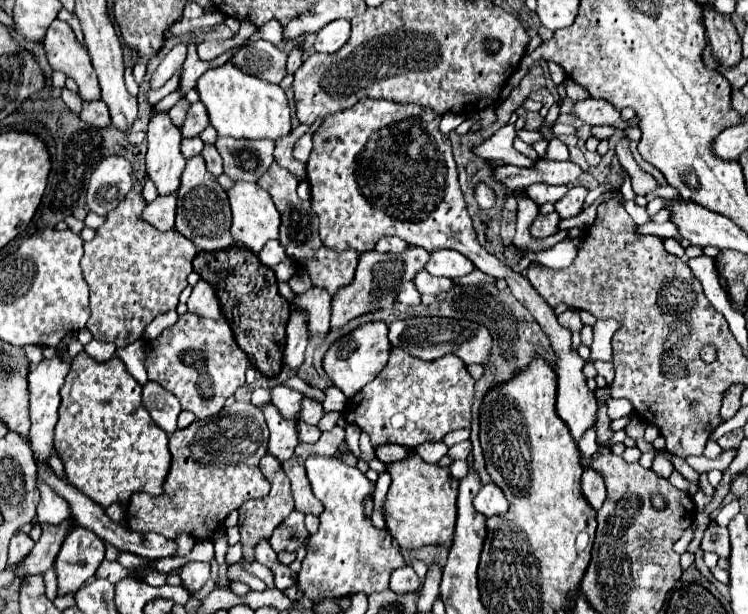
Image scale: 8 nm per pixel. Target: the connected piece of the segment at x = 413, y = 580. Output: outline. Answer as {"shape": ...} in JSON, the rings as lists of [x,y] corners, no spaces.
{"shape":[[[405,565],[405,567],[401,567],[401,569],[395,569],[395,573],[391,575],[391,585],[389,585],[389,589],[393,589],[395,593],[405,593],[405,591],[415,589],[415,585],[419,585],[417,573],[413,571],[413,567]]]}

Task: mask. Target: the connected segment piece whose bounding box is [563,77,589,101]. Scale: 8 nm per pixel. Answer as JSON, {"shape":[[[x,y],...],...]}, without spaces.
{"shape":[[[565,79],[563,81],[563,85],[565,85],[565,93],[567,93],[567,97],[573,99],[573,101],[579,101],[579,99],[587,99],[589,97],[589,93],[587,93],[587,89],[583,89],[581,85],[577,85],[573,79]]]}

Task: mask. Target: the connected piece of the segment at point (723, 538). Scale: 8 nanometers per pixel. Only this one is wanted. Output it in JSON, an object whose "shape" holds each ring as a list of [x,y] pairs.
{"shape":[[[709,527],[709,529],[705,529],[701,549],[703,551],[713,551],[719,557],[729,557],[731,543],[729,543],[727,529],[725,527]]]}

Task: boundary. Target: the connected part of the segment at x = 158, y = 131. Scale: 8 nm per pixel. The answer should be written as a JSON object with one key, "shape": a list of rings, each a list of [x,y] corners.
{"shape":[[[167,111],[153,113],[147,129],[147,175],[153,179],[159,195],[179,189],[185,157],[181,153],[181,129],[173,125]]]}

